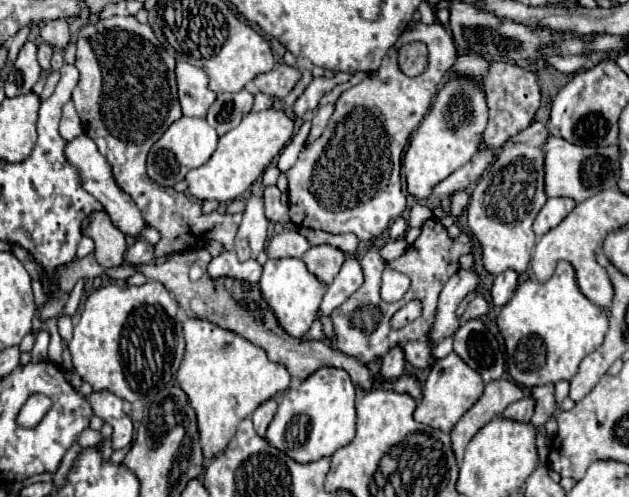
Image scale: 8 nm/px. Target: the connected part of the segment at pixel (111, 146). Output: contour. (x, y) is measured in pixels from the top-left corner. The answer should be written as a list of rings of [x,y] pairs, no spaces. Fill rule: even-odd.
[[[113,16],[83,26],[77,36],[75,66],[81,72],[81,80],[73,90],[73,104],[83,122],[85,134],[87,134],[87,104],[89,104],[89,136],[99,146],[99,152],[107,158],[117,186],[135,200],[147,226],[155,228],[161,234],[161,240],[155,244],[155,256],[161,258],[177,252],[195,250],[203,244],[203,240],[205,244],[215,240],[221,242],[227,250],[233,250],[233,238],[237,234],[241,214],[219,214],[219,212],[205,214],[199,200],[193,200],[191,196],[177,192],[175,188],[159,186],[145,172],[145,156],[149,154],[151,146],[159,140],[159,136],[163,136],[163,132],[175,120],[181,118],[181,106],[177,100],[177,84],[175,84],[175,58],[159,44],[151,26],[141,24],[135,16]]]

